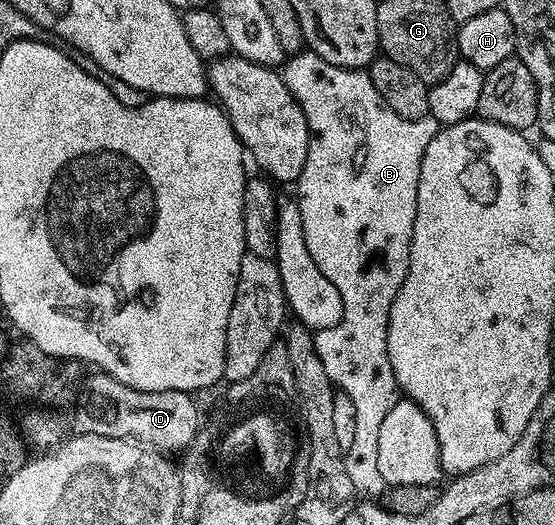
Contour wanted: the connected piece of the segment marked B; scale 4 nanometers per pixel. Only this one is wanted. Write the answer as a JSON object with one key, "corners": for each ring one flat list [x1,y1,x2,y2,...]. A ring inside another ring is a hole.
{"corners":[[307,49,298,52,296,55,289,55,282,64,282,74,286,89,298,101,302,113,306,117,308,126,308,152,306,153,306,165,302,169,300,178,294,184,294,202,302,213,302,233,306,237,306,249,310,249,310,257,314,257,314,265,338,289,342,297,342,321,330,329,322,329,315,332,316,352,322,359,322,369,326,369,326,377,334,384,337,392,343,393,354,401,354,442,350,444,350,449,344,453,344,464,346,465,346,474,350,477,350,485,354,485,357,496,365,500,372,501,377,497,383,496,386,491,386,484,382,473,378,470,378,433,382,429,382,421,386,421,386,413,394,409,398,398,398,388,394,369,390,369,390,357,386,349,386,329,390,321,390,309,394,305,394,297,398,297,398,289,402,289,402,281,406,281,408,272,408,262,410,261,410,241,414,233,414,217,418,213,418,173,422,169,422,153,426,153,426,145,434,141,434,137,439,133,442,124,440,124,433,115,424,115,421,119,403,119,378,97,378,89,374,89,374,81,370,81,367,70,353,69,351,67,339,67,330,65,330,61,322,61,314,52]]}

